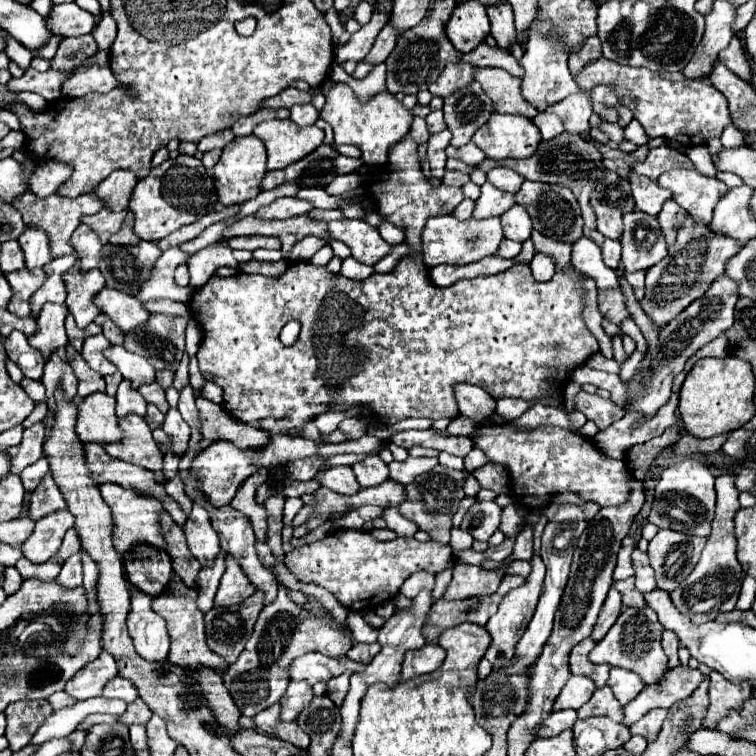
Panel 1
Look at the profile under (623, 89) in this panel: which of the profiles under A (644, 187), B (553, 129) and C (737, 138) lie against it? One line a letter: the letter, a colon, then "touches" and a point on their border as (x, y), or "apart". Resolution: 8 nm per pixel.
A: apart
B: apart
C: touches (724, 130)

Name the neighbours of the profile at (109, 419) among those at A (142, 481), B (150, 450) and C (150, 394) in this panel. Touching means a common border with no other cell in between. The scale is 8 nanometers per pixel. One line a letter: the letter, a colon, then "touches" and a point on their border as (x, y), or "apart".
A: touches (93, 441)
B: touches (118, 438)
C: apart

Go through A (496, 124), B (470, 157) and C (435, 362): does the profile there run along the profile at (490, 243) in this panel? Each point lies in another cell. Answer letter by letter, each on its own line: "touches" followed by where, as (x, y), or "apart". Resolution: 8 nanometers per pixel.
A: apart
B: apart
C: touches (421, 238)

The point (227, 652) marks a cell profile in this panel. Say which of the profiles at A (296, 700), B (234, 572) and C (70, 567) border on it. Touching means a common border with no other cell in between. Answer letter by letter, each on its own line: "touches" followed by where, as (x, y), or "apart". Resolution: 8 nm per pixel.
A: apart
B: touches (234, 604)
C: apart

